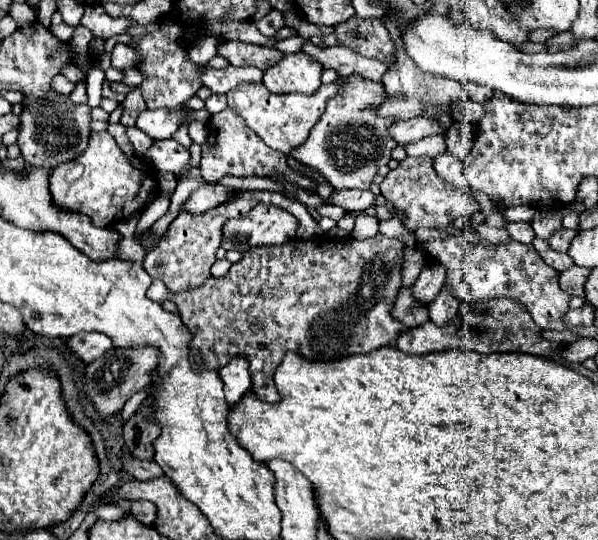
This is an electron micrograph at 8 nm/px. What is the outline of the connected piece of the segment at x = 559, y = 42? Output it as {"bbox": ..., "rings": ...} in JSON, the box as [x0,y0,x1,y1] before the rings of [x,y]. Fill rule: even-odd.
{"bbox":[547,32,581,53],"rings":[[[561,32],[547,40],[547,52],[555,53],[560,49],[561,51],[566,51],[572,49],[580,42],[581,40],[576,40],[570,32]]]}

